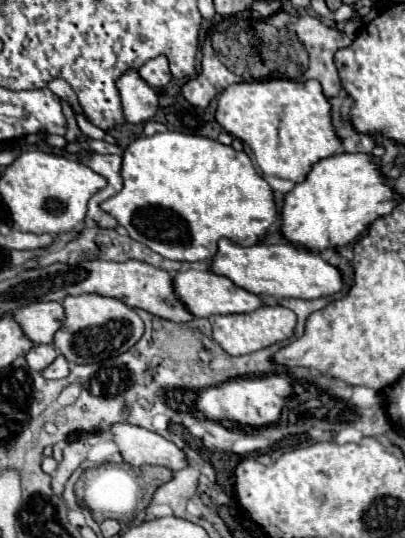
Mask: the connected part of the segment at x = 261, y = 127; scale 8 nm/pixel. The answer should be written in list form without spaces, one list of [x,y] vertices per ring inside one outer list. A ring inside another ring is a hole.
[[[277,78],[269,82],[231,84],[217,100],[215,118],[225,132],[249,144],[265,176],[301,182],[311,172],[313,164],[341,152],[341,138],[335,134],[331,120],[331,104],[317,80],[295,82]]]

